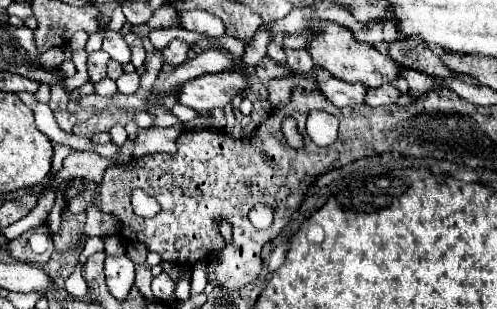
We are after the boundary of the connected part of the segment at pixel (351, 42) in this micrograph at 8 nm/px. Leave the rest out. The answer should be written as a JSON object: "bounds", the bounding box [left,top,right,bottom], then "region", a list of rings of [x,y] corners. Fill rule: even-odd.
{"bounds":[307,21,401,87],"region":[[[311,21],[309,35],[311,39],[307,41],[307,53],[313,57],[313,63],[321,69],[331,71],[333,77],[343,79],[347,83],[363,83],[367,87],[381,87],[383,83],[393,81],[401,67],[391,61],[391,57],[379,53],[373,45],[363,45],[361,41],[355,41],[355,35],[343,27],[335,25],[333,21]]]}

